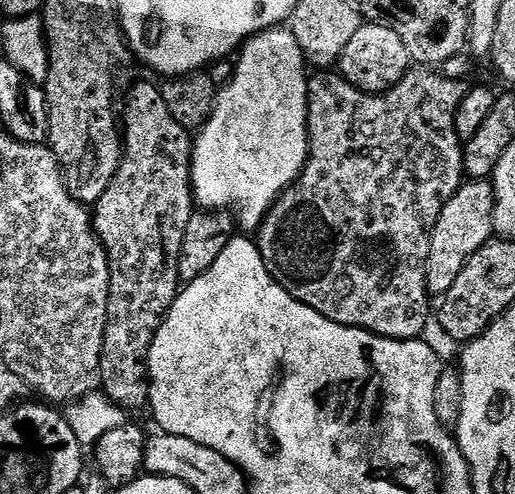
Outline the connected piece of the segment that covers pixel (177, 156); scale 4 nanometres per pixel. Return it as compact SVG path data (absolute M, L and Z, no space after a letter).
M155 82L141 83L133 91L125 111L123 107L123 150L121 164L115 177L103 193L103 197L92 208L91 222L99 242L105 246L109 258L109 320L105 326L105 345L117 347L117 355L125 359L128 355L142 354L148 348L151 336L157 332L162 319L177 298L179 280L177 261L180 245L188 221L195 214L195 200L191 186L191 160L193 139L182 123L175 121L171 109L161 96L160 86Z

